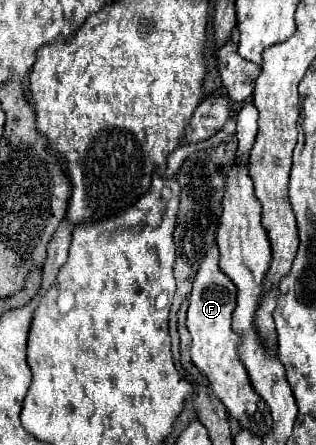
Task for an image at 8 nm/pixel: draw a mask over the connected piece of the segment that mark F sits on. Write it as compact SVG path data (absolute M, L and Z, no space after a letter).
M212 247L204 257L190 293L188 331L192 335L192 361L210 379L214 395L226 405L228 413L248 427L248 419L256 413L260 397L252 389L250 377L238 355L240 335L232 329L232 313L236 309L236 285L218 267L218 247Z

